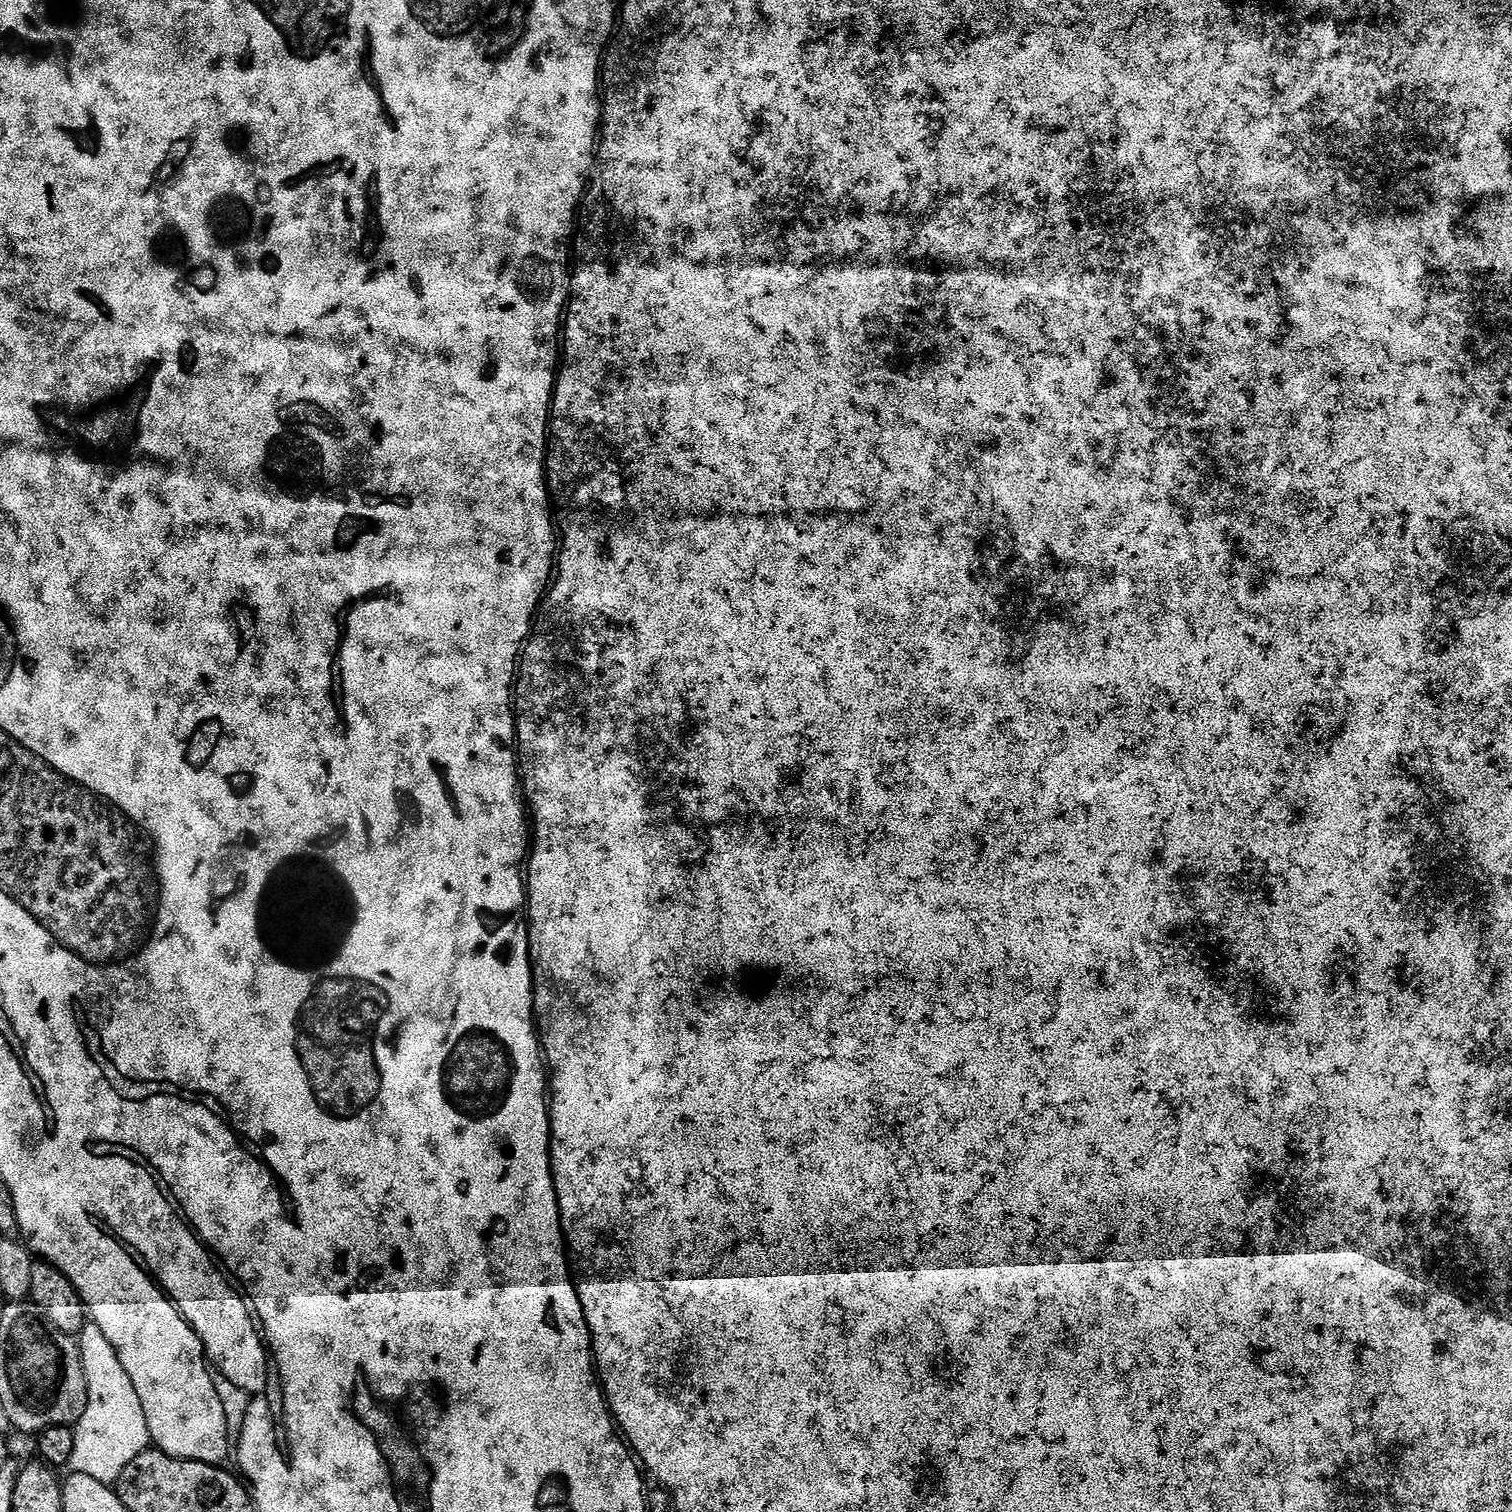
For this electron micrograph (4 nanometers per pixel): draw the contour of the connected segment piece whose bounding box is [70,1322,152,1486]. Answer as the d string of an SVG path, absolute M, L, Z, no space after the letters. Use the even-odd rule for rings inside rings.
M85 1323L84 1328L78 1334L80 1357L82 1358L82 1370L86 1374L86 1386L88 1387L88 1401L82 1418L74 1426L74 1458L70 1465L72 1472L78 1474L90 1474L90 1478L98 1478L98 1482L109 1486L115 1485L116 1479L138 1458L138 1454L149 1451L152 1444L152 1435L146 1426L146 1414L142 1410L142 1402L138 1402L138 1390L134 1390L134 1382L130 1382L130 1374L122 1370L122 1362L118 1362L116 1348L110 1346L106 1334L98 1330L94 1323Z

